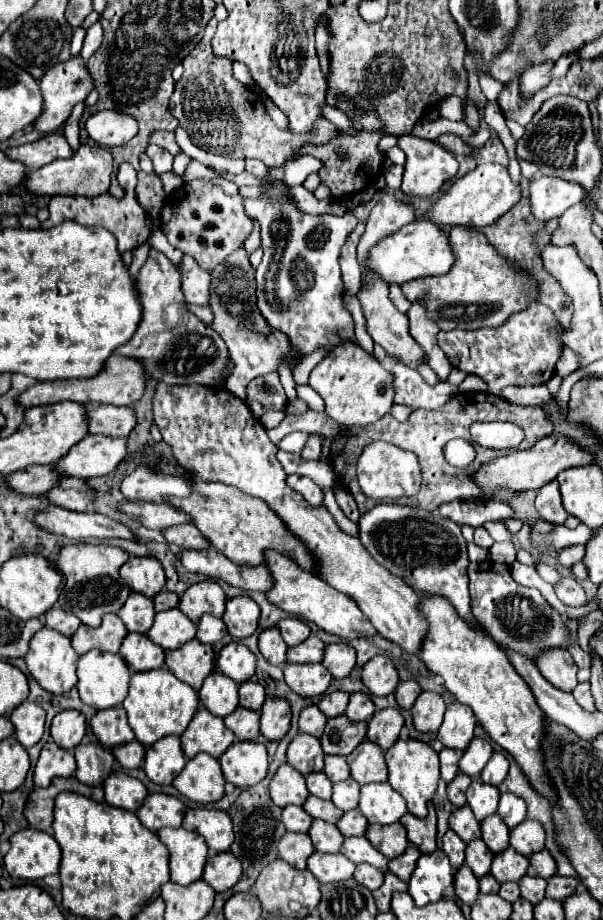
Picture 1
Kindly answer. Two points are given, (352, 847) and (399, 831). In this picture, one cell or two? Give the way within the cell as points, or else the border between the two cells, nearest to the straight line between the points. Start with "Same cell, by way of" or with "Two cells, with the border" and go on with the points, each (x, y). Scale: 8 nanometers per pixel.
Two cells, with the border (365, 835), (367, 837), (367, 840), (369, 840), (369, 842), (371, 842), (371, 844), (377, 850), (379, 850), (379, 852), (382, 852), (389, 860)

